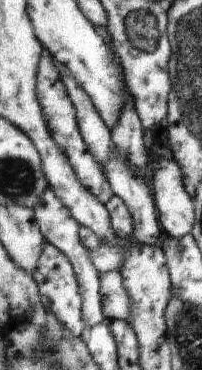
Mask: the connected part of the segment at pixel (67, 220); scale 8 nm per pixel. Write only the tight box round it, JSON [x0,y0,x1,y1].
[33,187,105,341]

